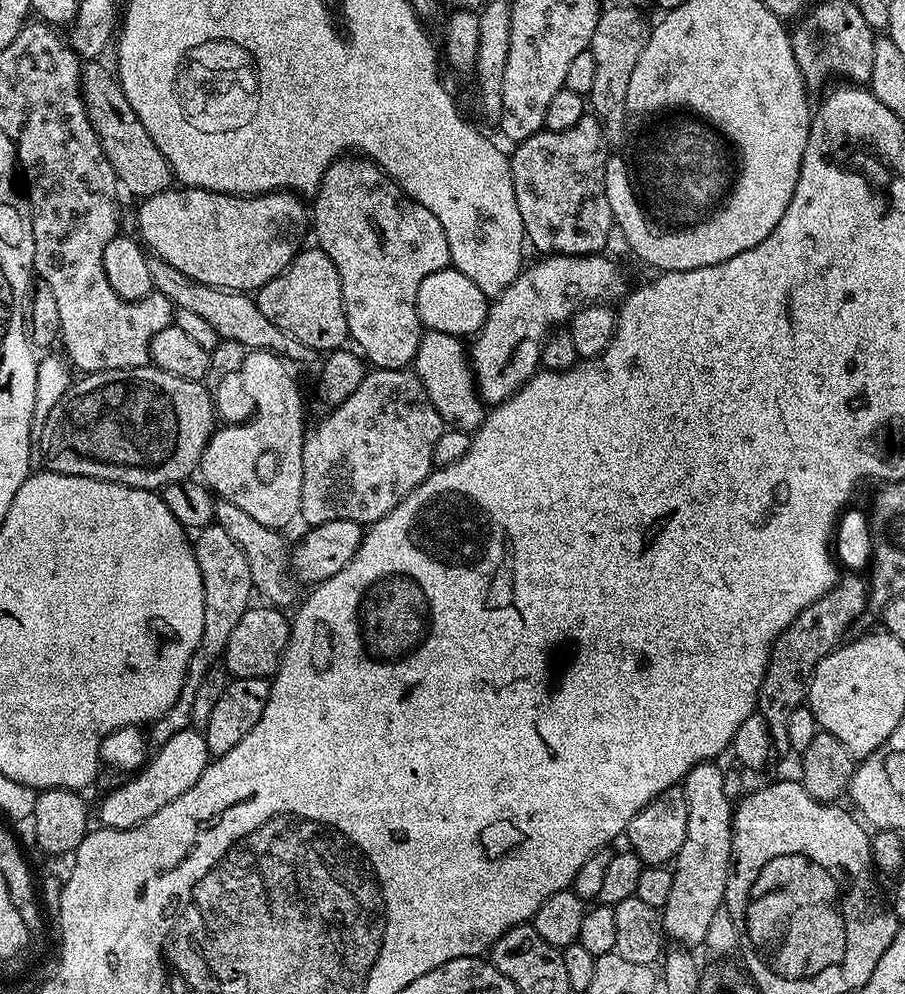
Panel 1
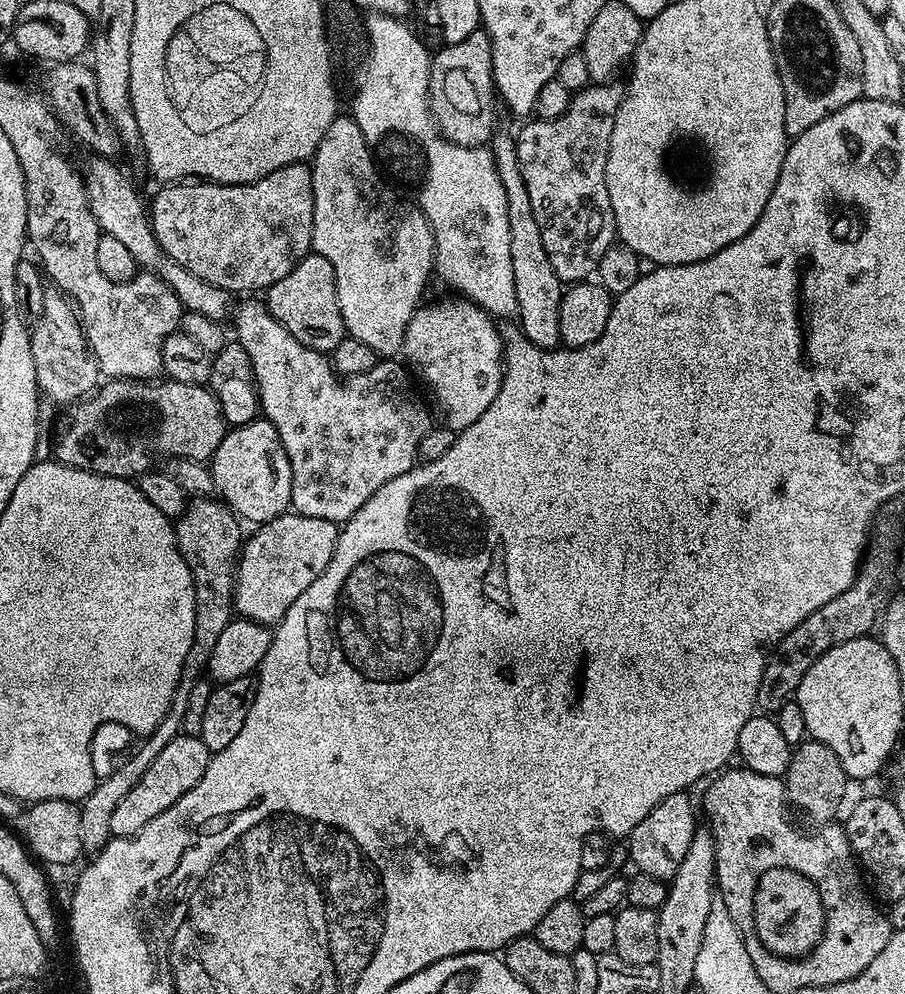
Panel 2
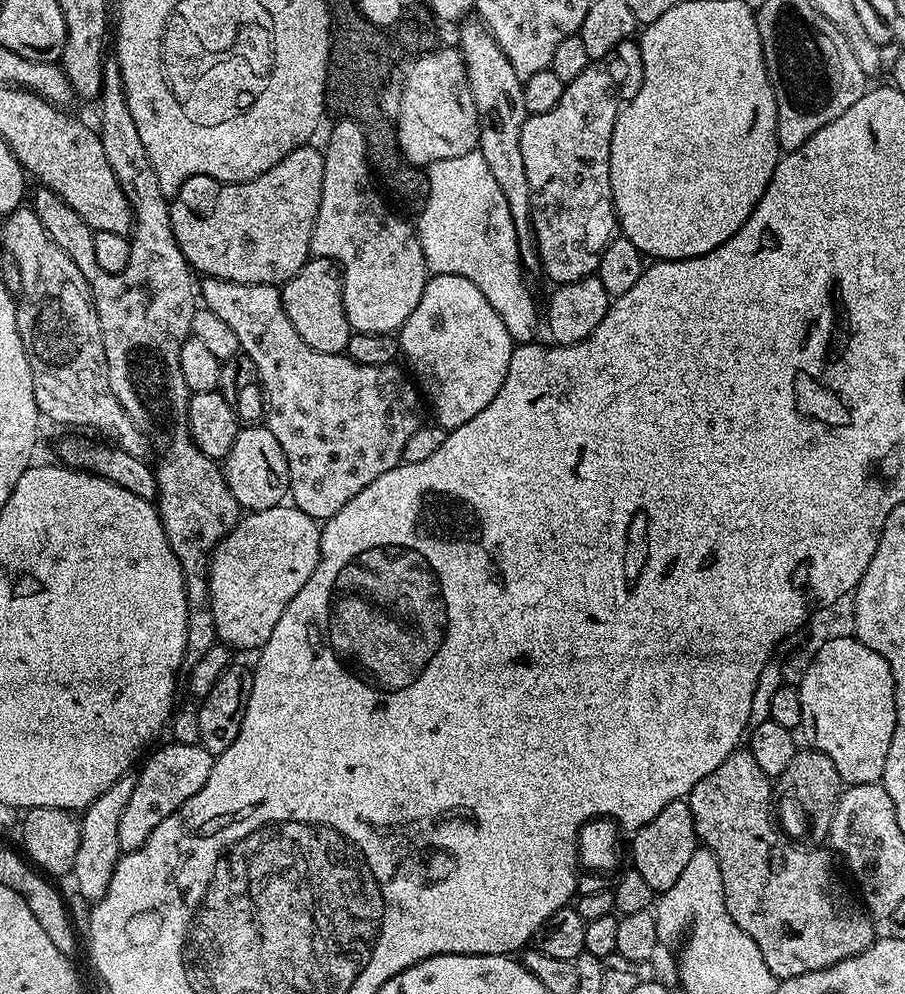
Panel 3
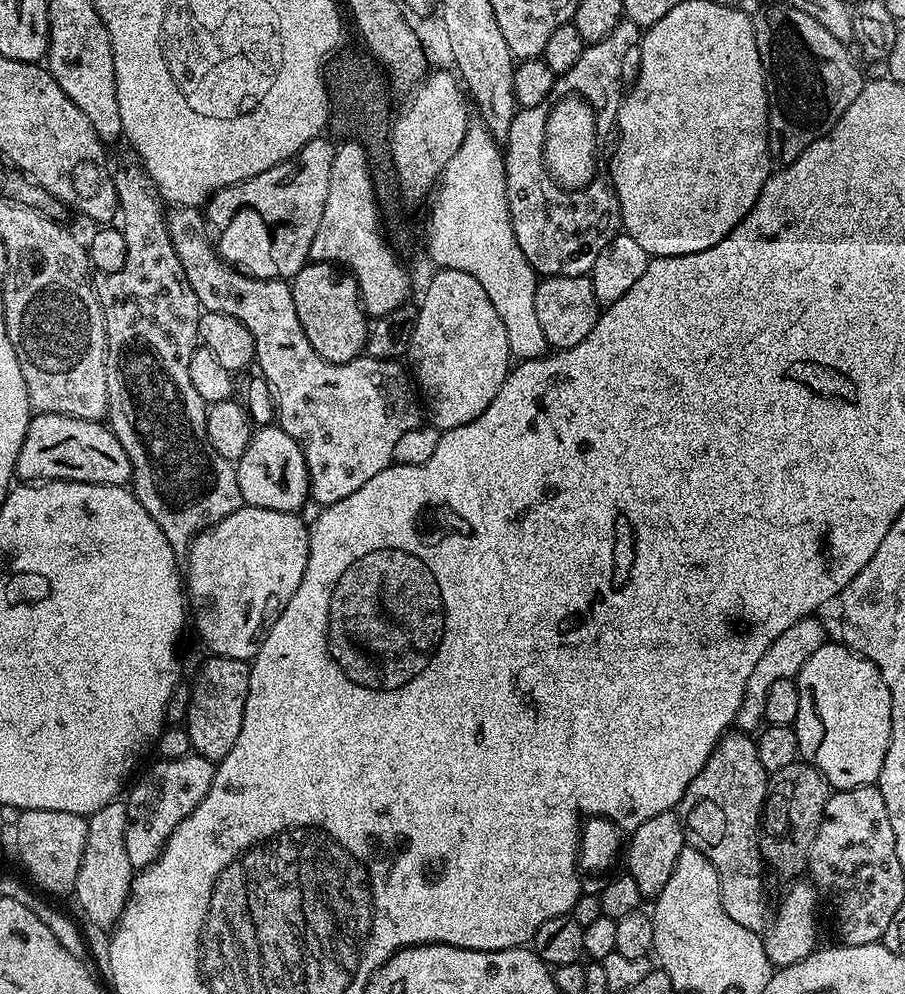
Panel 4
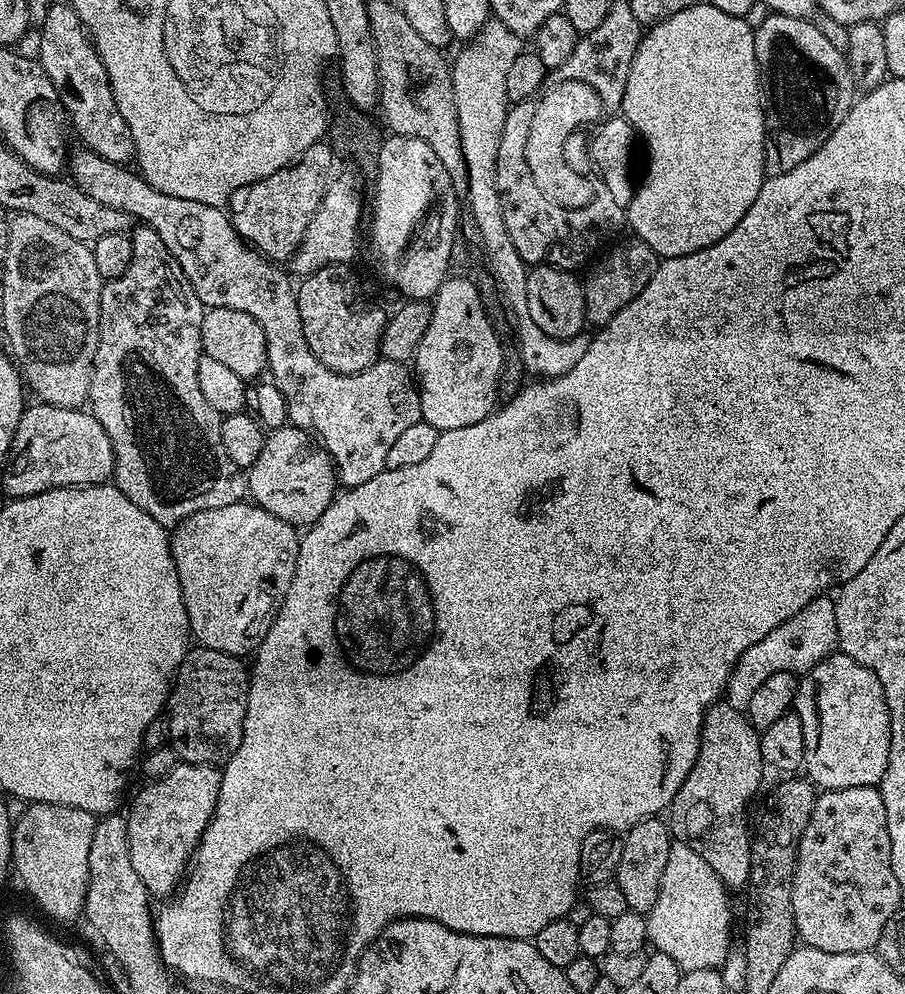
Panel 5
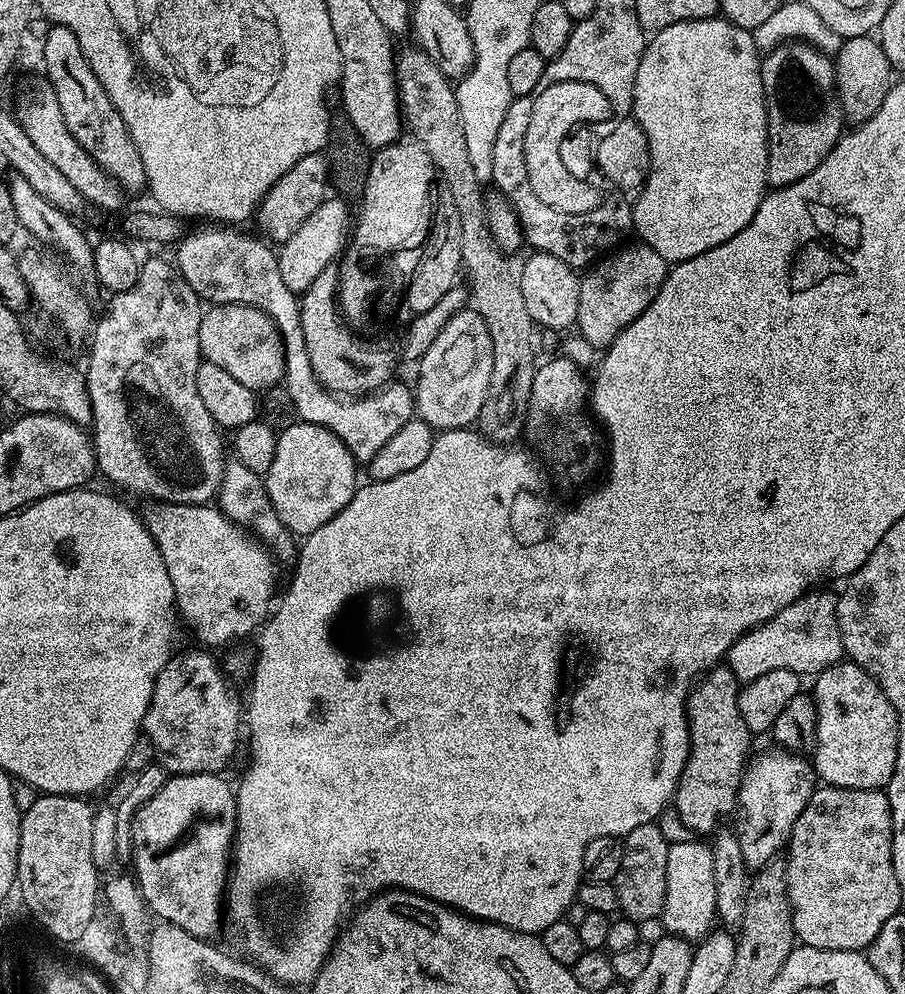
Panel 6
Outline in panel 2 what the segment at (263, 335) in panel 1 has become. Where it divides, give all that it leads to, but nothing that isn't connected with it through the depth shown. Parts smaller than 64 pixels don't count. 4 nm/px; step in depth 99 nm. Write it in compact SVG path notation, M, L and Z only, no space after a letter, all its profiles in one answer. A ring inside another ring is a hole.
M97 154L91 158L93 160L82 168L82 175L84 189L88 195L88 205L94 218L100 223L101 233L110 238L119 238L129 248L130 254L134 254L134 262L143 271L151 272L153 276L160 276L162 282L166 282L178 294L180 304L184 309L194 314L206 314L206 318L211 320L227 321L227 316L229 319L234 308L233 293L214 286L214 282L206 282L198 278L198 274L174 262L174 258L170 258L167 252L162 250L158 238L152 233L146 200L140 197L139 190L128 181L127 174L116 165L117 161Z

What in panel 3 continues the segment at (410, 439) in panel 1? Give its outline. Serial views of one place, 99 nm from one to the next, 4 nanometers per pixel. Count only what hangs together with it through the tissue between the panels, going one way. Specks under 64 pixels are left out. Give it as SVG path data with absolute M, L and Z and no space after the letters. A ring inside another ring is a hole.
M211 278L201 279L198 284L203 307L214 310L238 334L240 352L248 355L249 362L256 367L255 379L262 385L266 401L266 426L278 438L282 454L286 454L291 503L310 514L310 518L323 522L338 514L354 494L366 490L374 478L382 478L386 470L403 461L406 441L422 427L422 396L405 369L396 364L362 366L343 355L314 350L294 330L280 294L281 289L275 284L239 284Z

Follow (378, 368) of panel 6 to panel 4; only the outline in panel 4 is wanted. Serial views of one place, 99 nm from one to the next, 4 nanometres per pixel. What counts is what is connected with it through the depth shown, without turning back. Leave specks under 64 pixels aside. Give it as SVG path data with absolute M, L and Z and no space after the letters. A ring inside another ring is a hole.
M309 262L298 275L291 277L290 287L298 322L326 362L345 364L365 351L368 343L369 317L360 298L356 277L335 262Z

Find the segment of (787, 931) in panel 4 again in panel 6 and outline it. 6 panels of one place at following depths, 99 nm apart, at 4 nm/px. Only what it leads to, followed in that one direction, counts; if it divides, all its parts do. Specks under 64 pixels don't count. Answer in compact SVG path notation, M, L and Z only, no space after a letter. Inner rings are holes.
M717 666L710 672L705 672L702 679L693 687L692 691L688 694L688 757L684 763L684 769L680 775L680 780L676 784L676 794L674 797L674 811L676 816L688 829L691 830L697 837L704 838L704 835L715 833L717 828L721 825L720 819L727 814L728 811L735 809L738 804L738 797L740 794L740 783L744 777L744 769L750 759L750 751L748 747L751 746L752 740L754 740L753 733L749 732L746 722L742 722L742 714L738 710L738 698L740 697L740 690L742 684L736 680L735 674L733 674L727 666Z

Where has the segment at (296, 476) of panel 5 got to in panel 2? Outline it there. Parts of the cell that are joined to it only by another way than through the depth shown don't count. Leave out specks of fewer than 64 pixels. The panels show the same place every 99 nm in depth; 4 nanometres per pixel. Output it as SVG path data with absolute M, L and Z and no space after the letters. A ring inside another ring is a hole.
M257 418L225 431L210 467L216 492L237 517L253 520L253 525L259 526L289 511L292 503L290 462L278 438L278 430L274 430L268 420Z

